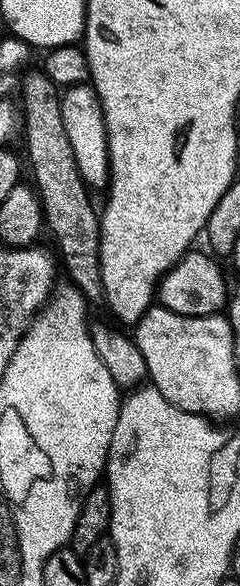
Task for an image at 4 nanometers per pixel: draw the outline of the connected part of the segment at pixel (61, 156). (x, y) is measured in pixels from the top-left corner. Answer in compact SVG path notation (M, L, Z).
M34 72L24 82L22 102L26 114L26 146L34 174L34 186L42 202L47 231L52 232L65 257L69 281L81 291L91 309L107 307L101 264L101 219L89 196L90 190L76 162L75 151L64 128L58 88L44 72Z

